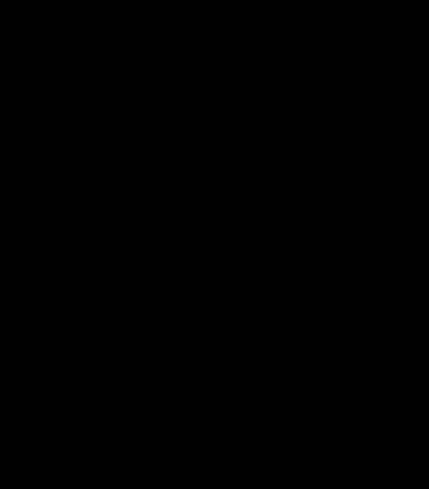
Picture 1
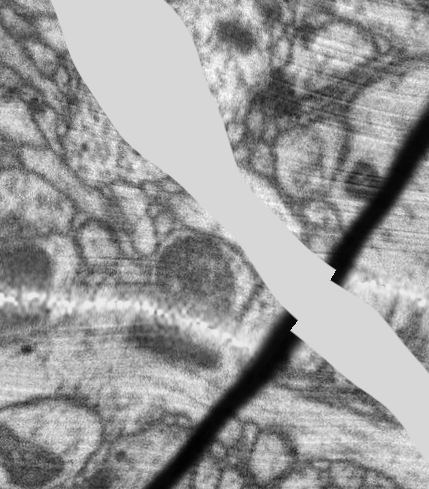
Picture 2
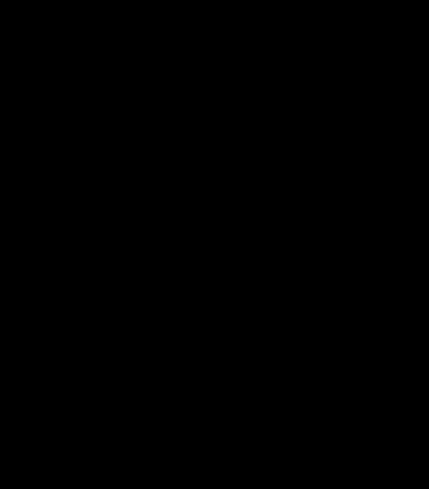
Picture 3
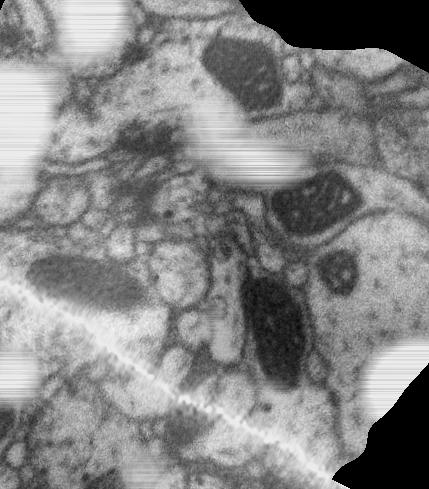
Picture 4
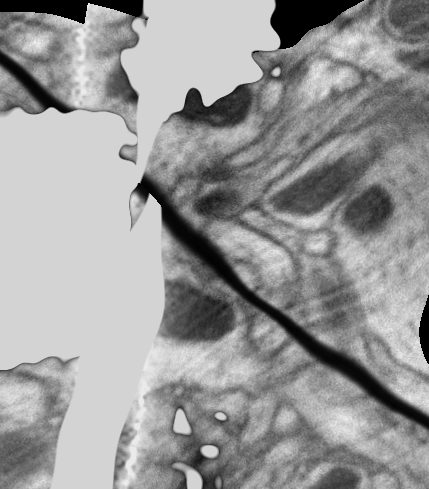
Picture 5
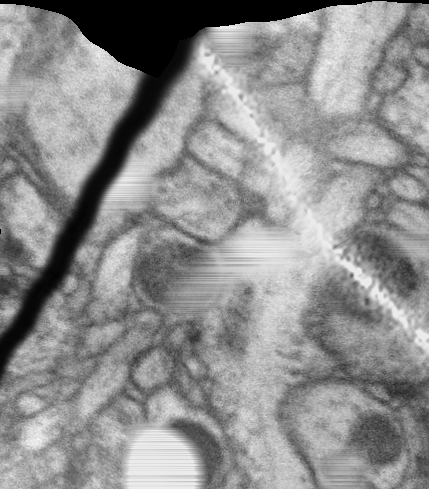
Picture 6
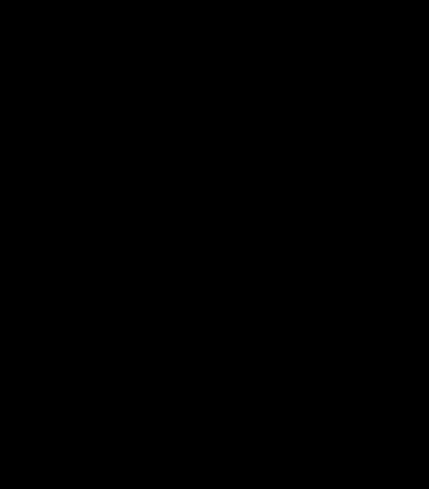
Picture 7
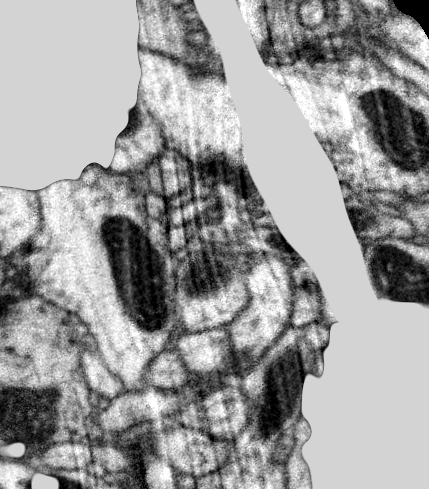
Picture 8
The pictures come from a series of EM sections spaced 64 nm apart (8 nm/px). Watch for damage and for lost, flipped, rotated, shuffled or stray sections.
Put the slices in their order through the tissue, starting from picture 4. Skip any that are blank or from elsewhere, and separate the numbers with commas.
4, 8, 5, 2, 6

